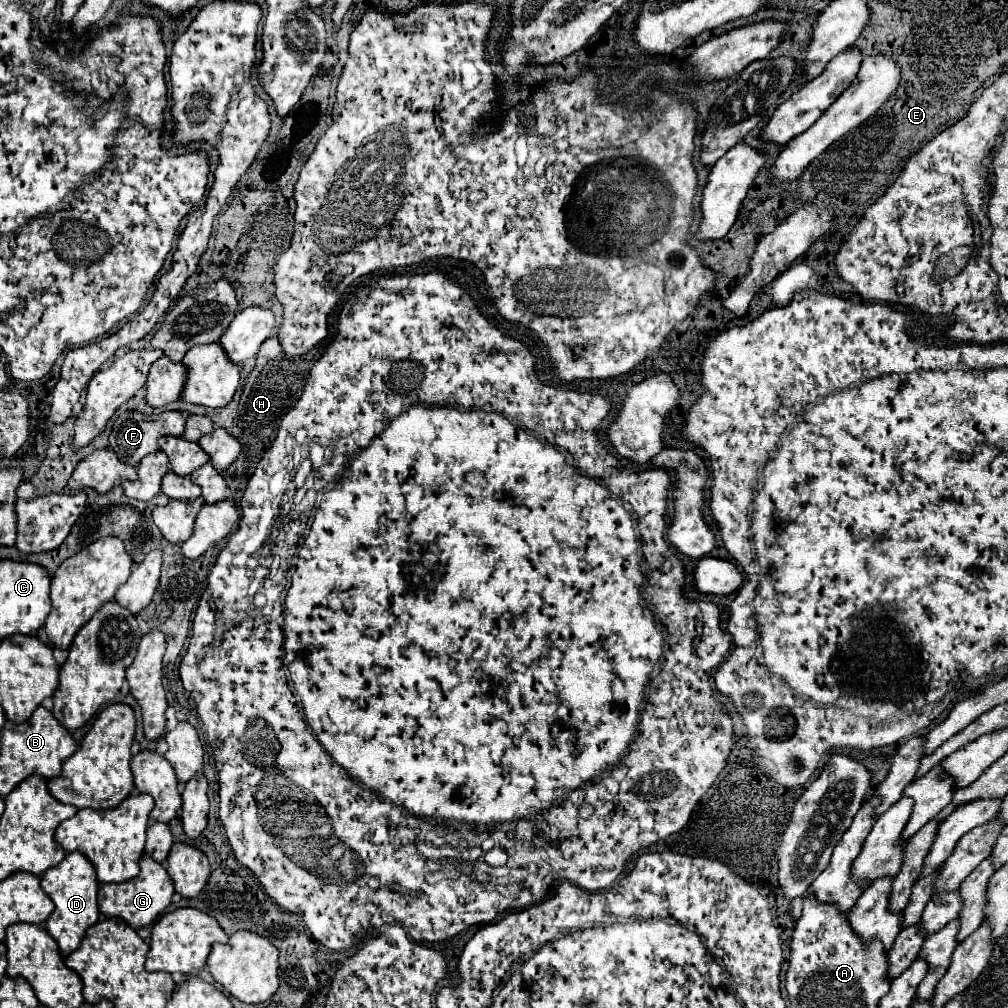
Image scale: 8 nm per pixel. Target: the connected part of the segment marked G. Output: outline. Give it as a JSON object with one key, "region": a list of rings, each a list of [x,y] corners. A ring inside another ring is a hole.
{"region":[[[143,855],[139,861],[139,867],[141,867],[141,873],[135,879],[99,887],[99,911],[105,917],[117,917],[117,919],[127,921],[129,925],[133,925],[133,929],[151,925],[171,903],[173,893],[175,893],[173,879],[169,877],[169,873],[165,871],[165,867],[161,863],[157,863],[149,855]]]}

